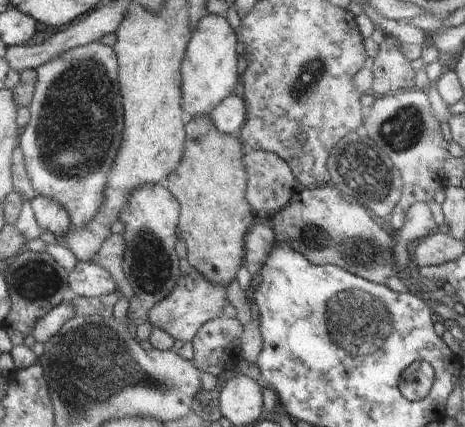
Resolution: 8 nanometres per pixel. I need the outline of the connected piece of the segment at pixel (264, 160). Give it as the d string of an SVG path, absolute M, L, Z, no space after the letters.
M253 149L243 159L250 182L247 200L257 212L275 214L290 202L296 178L289 165L275 153Z

